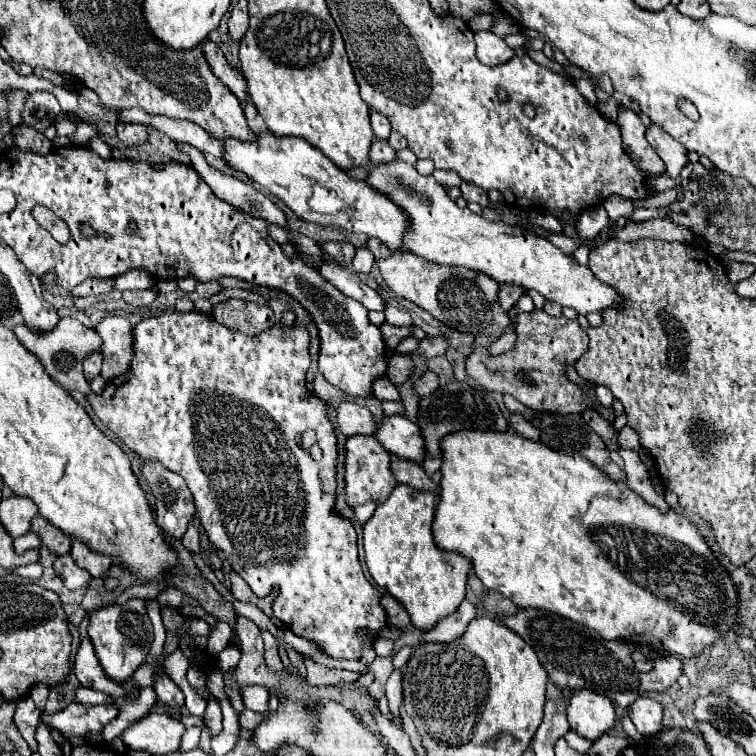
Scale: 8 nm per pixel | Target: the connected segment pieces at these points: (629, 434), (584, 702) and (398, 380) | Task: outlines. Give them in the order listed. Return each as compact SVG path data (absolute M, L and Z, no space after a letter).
M624 426L622 432L620 432L620 448L630 448L630 450L638 450L640 448L636 432L630 430L628 426Z
M576 690L568 700L566 716L570 730L588 740L598 740L608 728L614 726L616 710L606 696L592 690Z
M394 352L390 356L390 372L386 376L390 378L392 384L400 386L400 384L410 380L412 370L414 370L414 362L412 362L410 354L398 354L398 352Z

